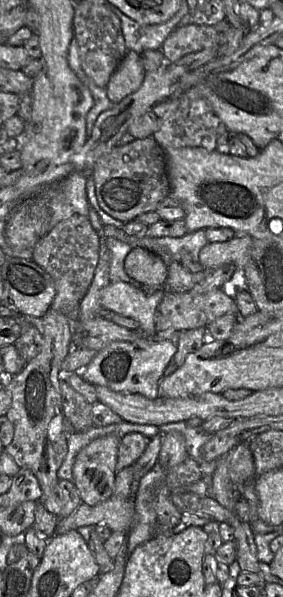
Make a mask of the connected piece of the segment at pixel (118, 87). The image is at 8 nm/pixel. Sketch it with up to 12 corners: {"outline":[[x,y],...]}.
{"outline":[[127,50],[106,86],[118,104],[141,86],[141,55]]}

